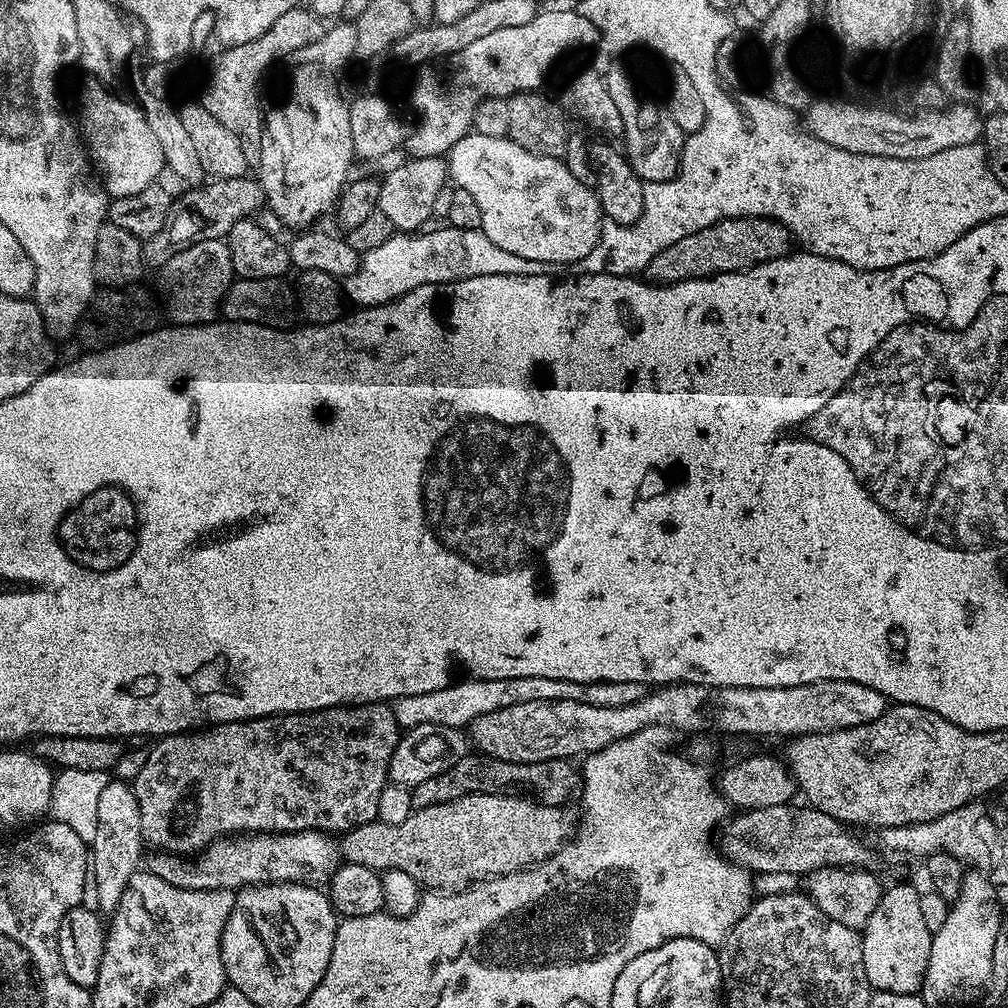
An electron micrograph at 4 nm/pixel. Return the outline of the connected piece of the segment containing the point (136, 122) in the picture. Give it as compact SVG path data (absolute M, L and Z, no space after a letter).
M93 78L86 79L84 84L84 89L80 92L80 120L78 116L78 128L82 133L83 143L86 145L87 155L90 157L91 163L94 165L95 171L98 173L98 179L107 195L109 197L115 198L118 196L125 196L126 194L138 194L138 190L146 190L146 186L156 183L156 176L159 174L160 169L165 167L162 149L158 146L157 137L154 135L153 131L150 130L149 123L146 122L146 118L142 113L141 109L137 107L135 103L132 104L128 100L123 100L120 96L115 96L112 92L107 92L105 85L101 81Z

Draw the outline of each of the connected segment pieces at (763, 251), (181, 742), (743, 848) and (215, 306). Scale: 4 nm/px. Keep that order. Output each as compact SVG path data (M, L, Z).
M739 216L733 220L719 220L694 234L686 235L668 246L666 250L660 251L654 256L643 270L643 277L649 284L657 287L681 284L690 280L712 279L722 273L744 272L746 269L756 265L765 264L768 261L780 260L789 255L794 248L794 237L783 224L777 220L765 220L762 216Z
M387 703L368 704L365 706L345 706L342 708L325 708L322 712L310 712L307 714L293 714L291 716L263 716L257 720L239 720L233 724L218 724L209 727L207 730L192 730L187 734L178 736L166 736L155 741L156 744L148 752L148 757L144 760L144 765L136 772L136 781L131 781L130 787L136 796L136 801L140 807L140 831L143 839L154 844L156 849L163 850L168 854L199 854L208 847L209 844L215 844L221 838L231 837L233 834L291 834L293 832L321 832L323 834L343 834L354 830L363 824L371 824L376 820L378 814L378 794L383 790L385 784L389 783L388 766L392 761L392 756L396 753L396 747L400 741L402 729L396 722L396 713Z
M787 803L766 806L765 809L744 810L739 813L737 820L729 819L723 825L724 833L722 828L718 836L718 848L720 840L719 851L723 859L752 874L767 874L772 871L811 874L820 868L864 864L863 846L839 820L811 806L792 807L791 803Z
M204 239L179 251L158 270L160 276L160 292L164 302L162 310L167 320L175 327L211 323L217 316L225 293L231 288L235 279L233 260L227 241Z

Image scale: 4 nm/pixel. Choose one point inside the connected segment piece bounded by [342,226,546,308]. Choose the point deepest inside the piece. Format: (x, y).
(405, 261)

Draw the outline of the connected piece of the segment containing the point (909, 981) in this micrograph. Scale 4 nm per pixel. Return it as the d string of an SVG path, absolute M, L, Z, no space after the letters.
M896 884L893 888L885 887L878 902L877 909L869 916L863 926L860 937L864 978L873 989L894 994L915 993L924 982L924 971L930 958L933 929L928 928L924 917L924 908L920 905L920 892L912 884Z

